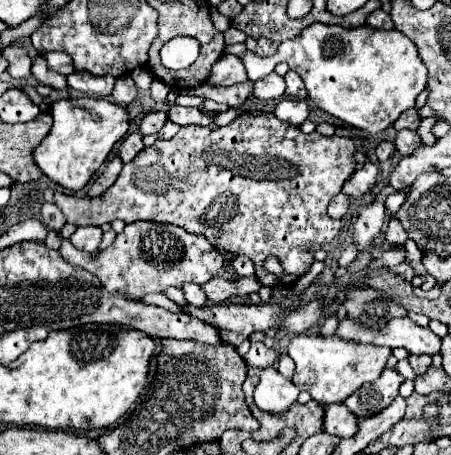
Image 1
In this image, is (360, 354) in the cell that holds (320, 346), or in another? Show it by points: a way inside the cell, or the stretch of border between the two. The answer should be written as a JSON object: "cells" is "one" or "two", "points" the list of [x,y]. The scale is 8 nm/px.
{"cells":"one","points":[[340,347]]}

